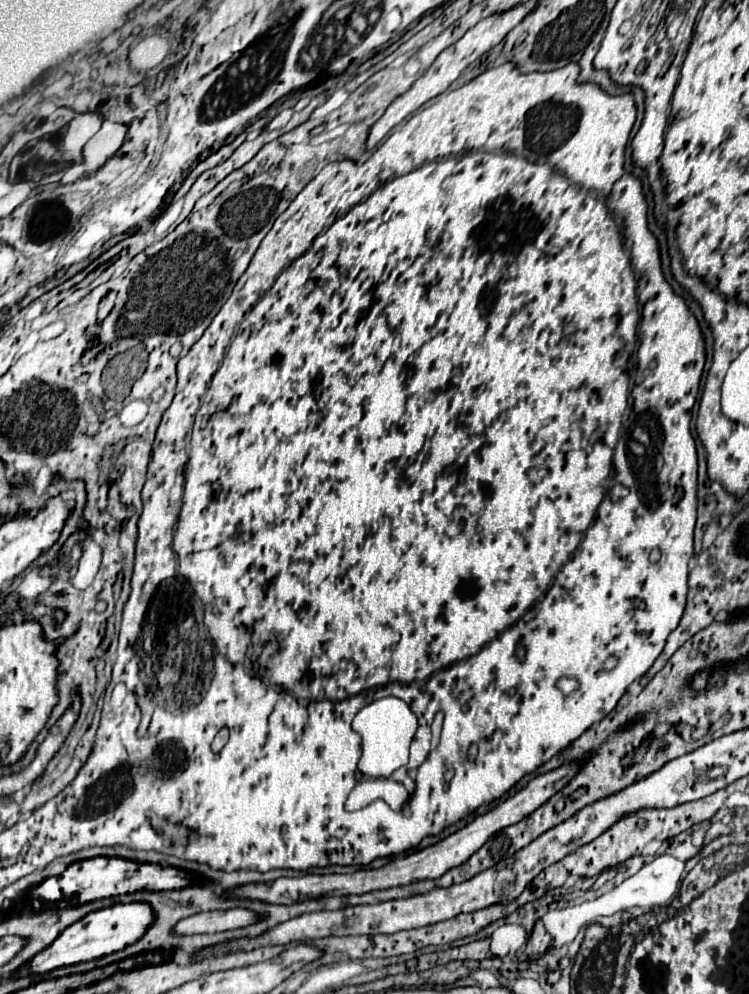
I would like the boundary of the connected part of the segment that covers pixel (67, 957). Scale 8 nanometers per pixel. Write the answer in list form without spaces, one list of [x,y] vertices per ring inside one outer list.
[[[141,902],[115,904],[115,906],[109,906],[109,908],[103,908],[103,910],[95,910],[95,912],[87,914],[83,920],[71,924],[47,950],[39,952],[21,970],[21,974],[33,972],[33,974],[43,976],[43,974],[47,974],[55,968],[61,968],[61,966],[71,966],[71,964],[95,960],[95,958],[101,958],[105,954],[117,952],[117,950],[137,942],[151,922],[153,922],[153,912],[151,912],[149,904],[141,904]]]

